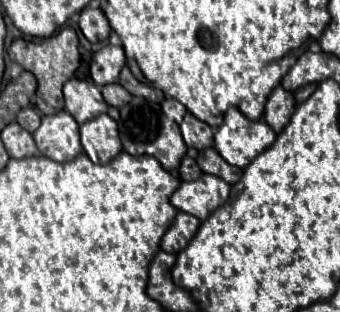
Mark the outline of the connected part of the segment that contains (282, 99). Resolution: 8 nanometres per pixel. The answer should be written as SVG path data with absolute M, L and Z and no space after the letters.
M277 85L267 103L265 103L265 113L263 113L263 121L275 131L281 133L283 127L287 125L287 121L291 119L291 113L295 111L295 99L291 91L285 91L281 85Z

